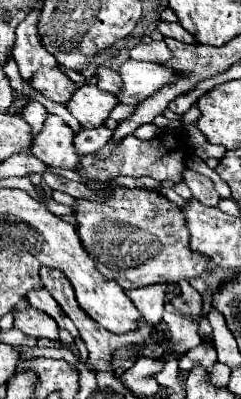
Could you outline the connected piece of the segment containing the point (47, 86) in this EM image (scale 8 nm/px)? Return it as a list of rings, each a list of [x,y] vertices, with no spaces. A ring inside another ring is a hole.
[[[43,67],[33,75],[31,85],[41,91],[47,99],[57,103],[67,103],[71,97],[71,91],[75,91],[73,83],[65,73],[59,71],[59,67]]]

